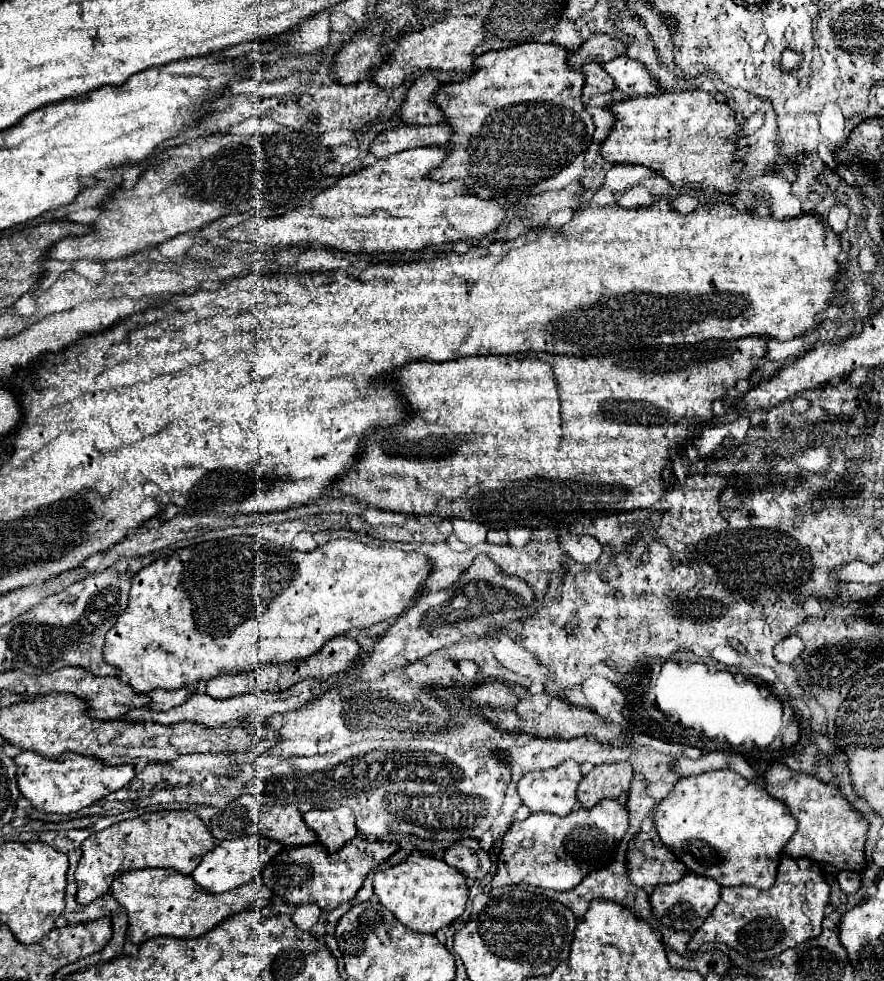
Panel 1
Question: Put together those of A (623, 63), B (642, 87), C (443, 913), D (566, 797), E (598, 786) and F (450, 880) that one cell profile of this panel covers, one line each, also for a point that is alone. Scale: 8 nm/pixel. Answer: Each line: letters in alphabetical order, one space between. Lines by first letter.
A B
C F
D
E

